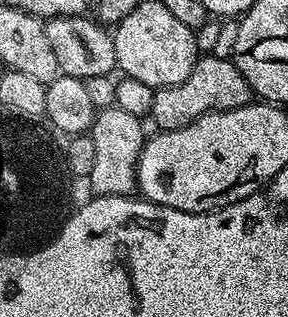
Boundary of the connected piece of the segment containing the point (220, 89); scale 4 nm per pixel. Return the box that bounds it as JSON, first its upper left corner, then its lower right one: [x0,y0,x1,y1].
[150,55,251,130]

